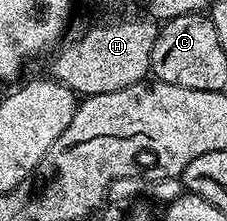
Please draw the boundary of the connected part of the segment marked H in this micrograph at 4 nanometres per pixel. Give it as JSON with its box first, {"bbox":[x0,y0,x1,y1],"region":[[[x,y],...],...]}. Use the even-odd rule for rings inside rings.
{"bbox":[50,16,160,96],"region":[[[150,16],[143,18],[111,18],[108,22],[99,22],[91,26],[80,38],[71,43],[60,45],[54,51],[55,59],[51,62],[50,77],[65,84],[79,96],[104,94],[105,92],[121,92],[121,88],[129,88],[129,84],[144,81],[151,74],[151,57],[153,44],[159,35],[160,23]]]}

